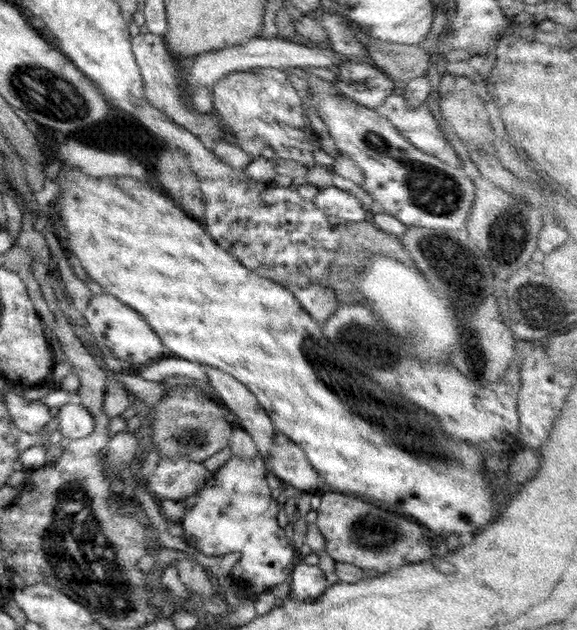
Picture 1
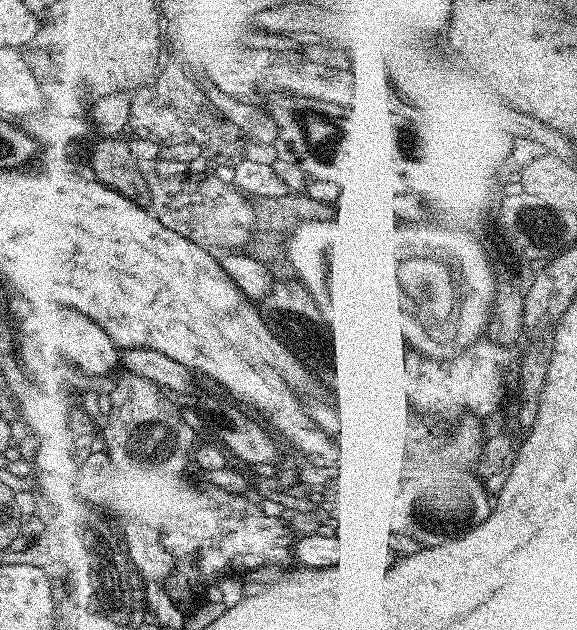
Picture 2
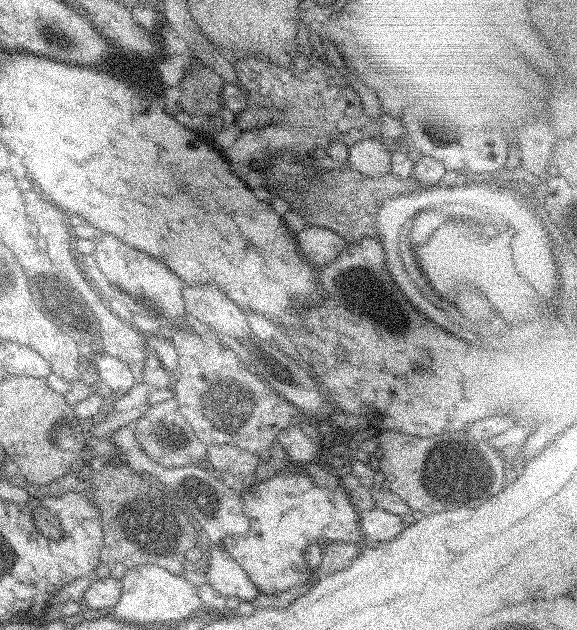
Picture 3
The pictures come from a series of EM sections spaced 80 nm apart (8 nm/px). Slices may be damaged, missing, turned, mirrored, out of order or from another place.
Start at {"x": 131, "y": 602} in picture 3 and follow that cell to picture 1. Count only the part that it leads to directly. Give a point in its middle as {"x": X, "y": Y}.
{"x": 70, "y": 623}

